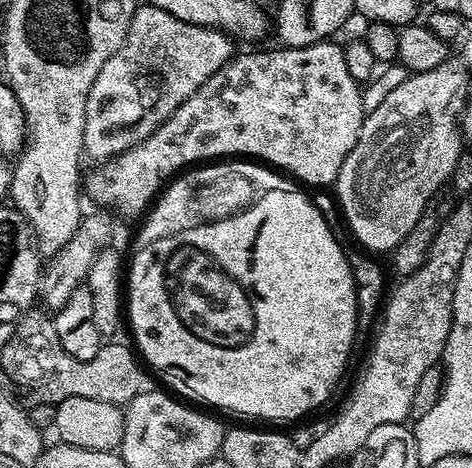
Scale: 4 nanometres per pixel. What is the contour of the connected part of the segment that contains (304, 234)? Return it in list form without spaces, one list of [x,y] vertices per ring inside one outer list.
[[[289,186],[276,190],[269,195],[265,202],[258,204],[258,209],[251,214],[240,215],[235,214],[232,219],[224,220],[213,228],[208,226],[198,227],[196,231],[184,231],[183,233],[172,234],[167,238],[162,238],[155,247],[146,249],[146,253],[141,259],[138,259],[137,276],[128,277],[127,280],[127,328],[133,331],[133,336],[137,339],[135,343],[136,351],[139,353],[140,359],[144,361],[150,369],[154,368],[157,372],[162,372],[165,376],[170,376],[173,380],[178,380],[191,395],[194,401],[200,402],[202,405],[214,404],[217,408],[226,408],[229,412],[238,412],[241,416],[258,416],[258,421],[269,422],[265,420],[297,420],[300,416],[305,416],[308,412],[316,410],[320,404],[325,404],[329,400],[329,395],[337,388],[337,383],[341,380],[341,375],[345,372],[345,367],[349,364],[349,356],[354,355],[353,344],[359,339],[357,335],[357,299],[355,298],[356,282],[353,281],[353,267],[349,264],[349,258],[346,249],[341,249],[341,244],[337,241],[338,233],[325,221],[323,214],[319,214],[319,210],[314,206],[312,199],[308,195],[304,196],[301,192],[292,192]]]

